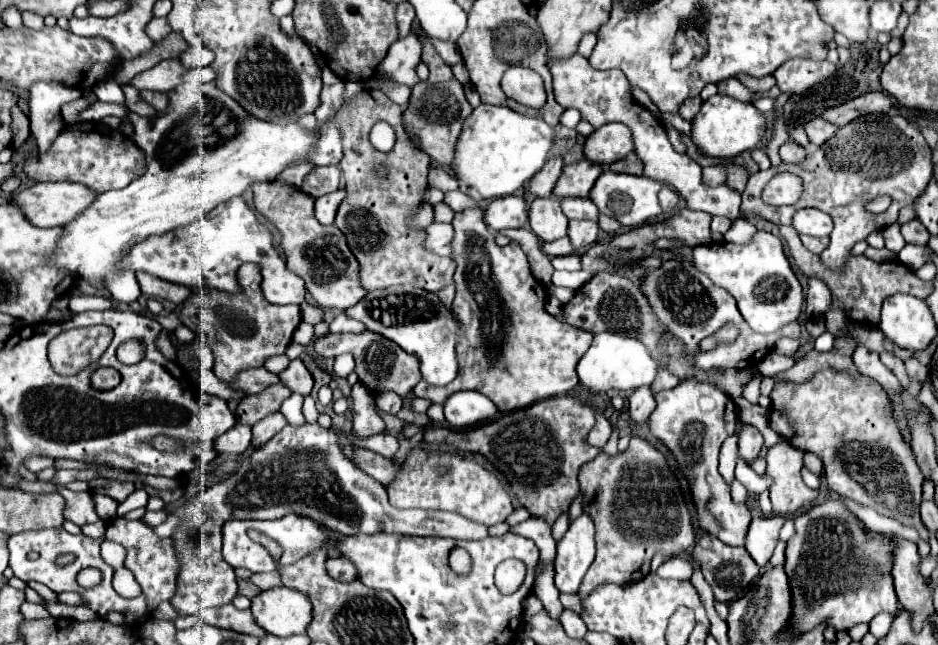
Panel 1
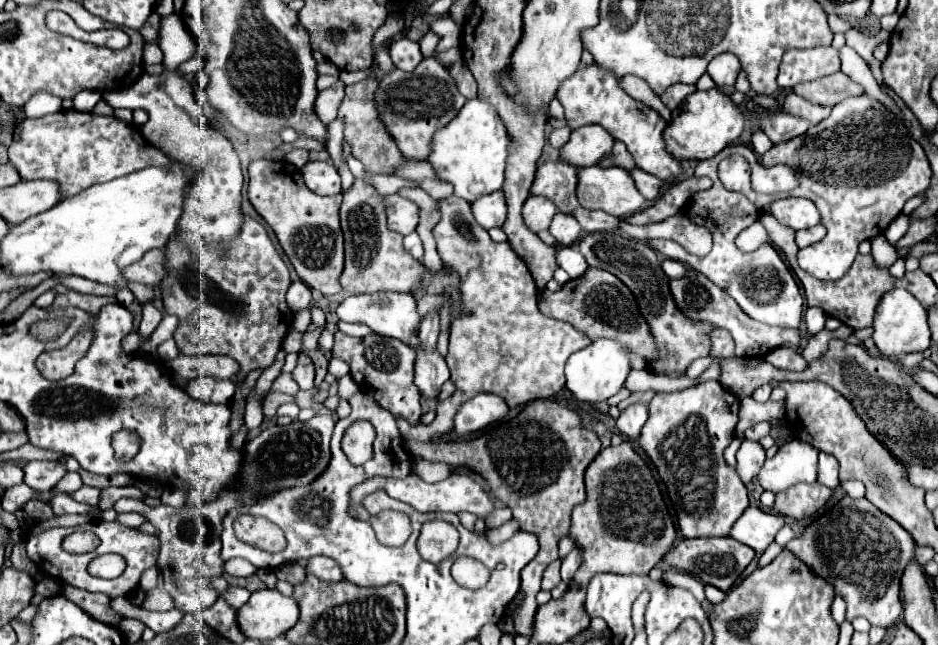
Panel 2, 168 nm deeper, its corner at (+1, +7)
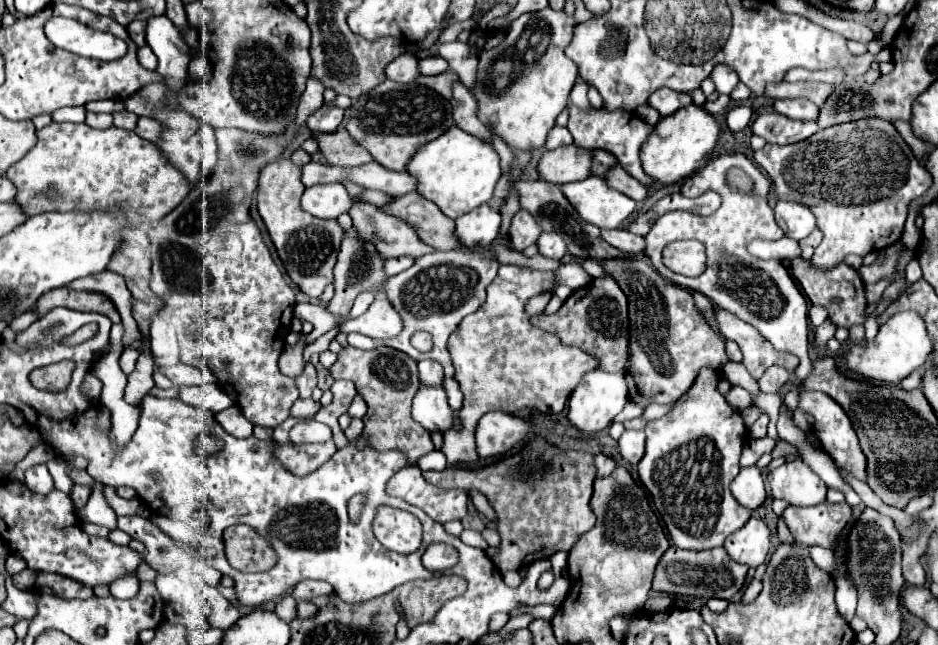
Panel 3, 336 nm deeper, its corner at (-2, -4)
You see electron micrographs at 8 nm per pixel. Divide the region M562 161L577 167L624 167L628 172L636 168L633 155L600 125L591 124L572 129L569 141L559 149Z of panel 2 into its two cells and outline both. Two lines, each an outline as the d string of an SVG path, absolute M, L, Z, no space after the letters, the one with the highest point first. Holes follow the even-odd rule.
M591 124L572 129L569 141L559 149L562 161L577 167L589 167L612 153L616 139L600 125Z
M615 141L612 153L606 158L601 160L599 163L600 167L624 167L628 172L636 168L636 163L634 161L633 155L629 153L626 145L623 142Z

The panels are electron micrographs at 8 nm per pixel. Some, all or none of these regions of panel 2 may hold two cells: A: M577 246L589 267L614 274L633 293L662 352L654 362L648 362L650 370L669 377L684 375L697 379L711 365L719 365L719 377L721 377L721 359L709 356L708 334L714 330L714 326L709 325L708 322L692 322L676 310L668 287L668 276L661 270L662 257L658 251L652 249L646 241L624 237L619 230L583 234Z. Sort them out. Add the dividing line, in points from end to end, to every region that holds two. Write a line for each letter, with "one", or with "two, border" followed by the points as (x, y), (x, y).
A: two, border (708, 356), (698, 357), (683, 372), (684, 374)

